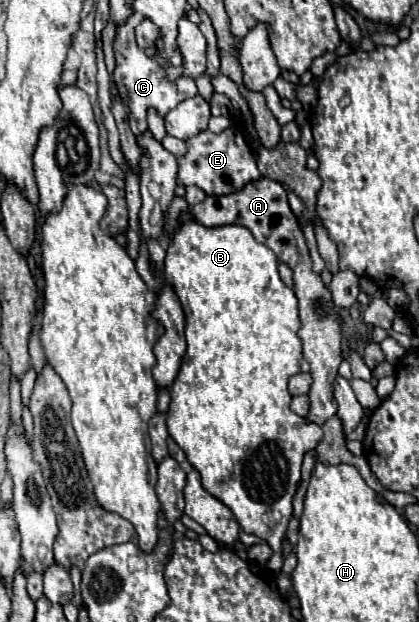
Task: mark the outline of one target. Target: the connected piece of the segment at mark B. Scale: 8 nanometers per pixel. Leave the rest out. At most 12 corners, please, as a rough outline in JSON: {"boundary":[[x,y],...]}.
{"boundary":[[184,222],[168,434],[270,566],[322,428],[298,300],[244,226]]}

